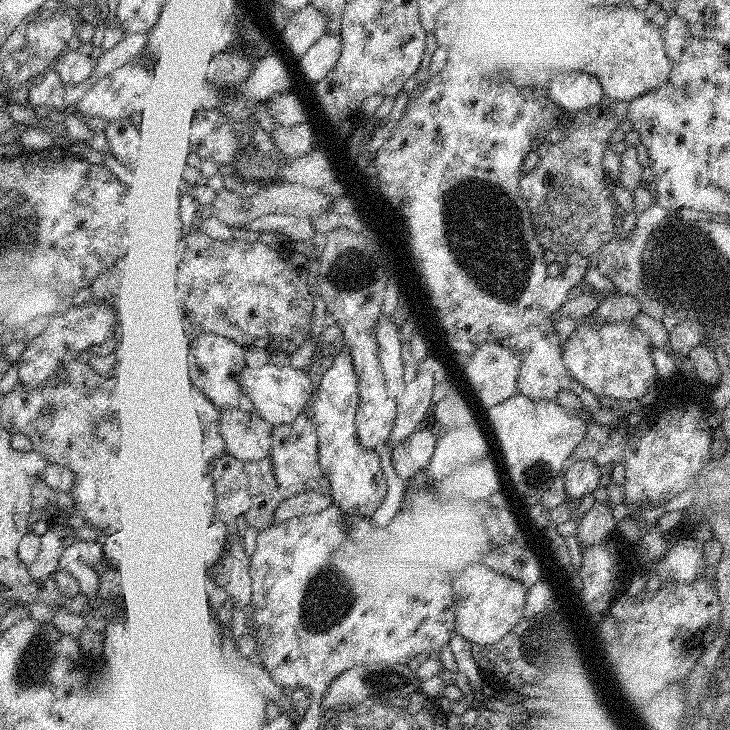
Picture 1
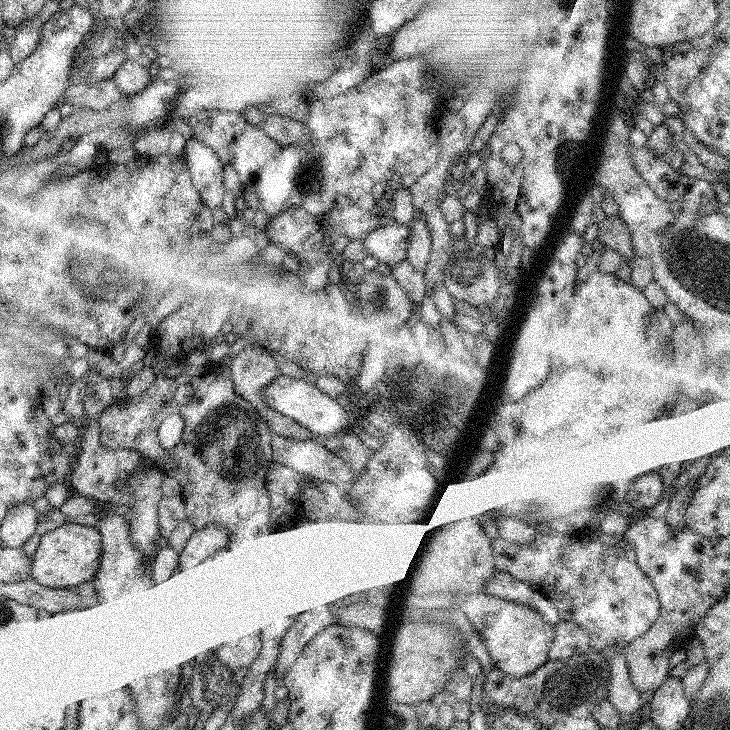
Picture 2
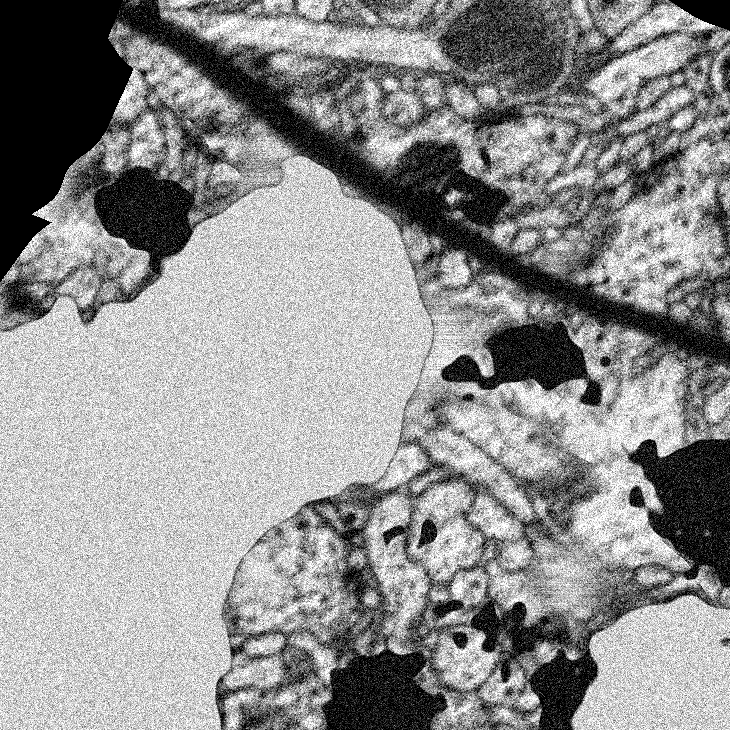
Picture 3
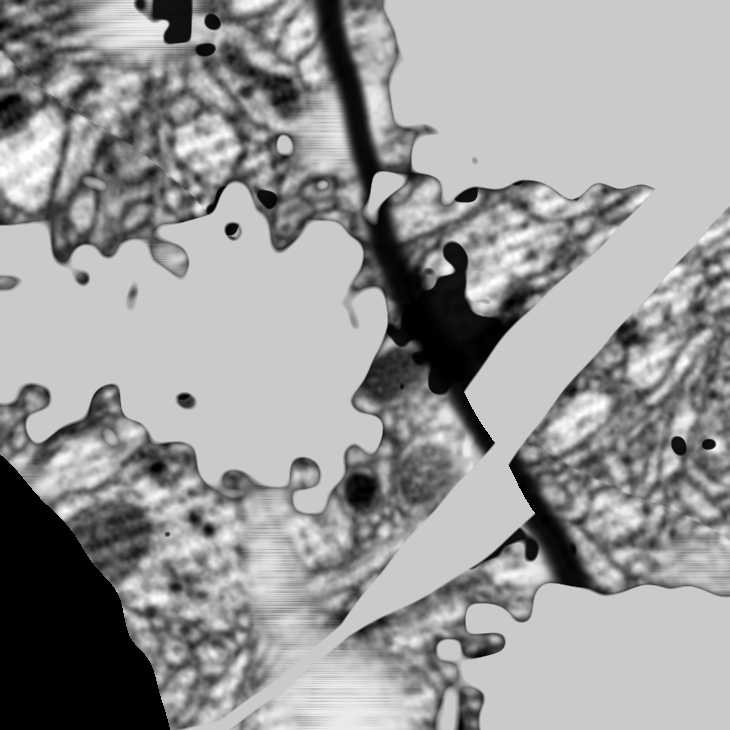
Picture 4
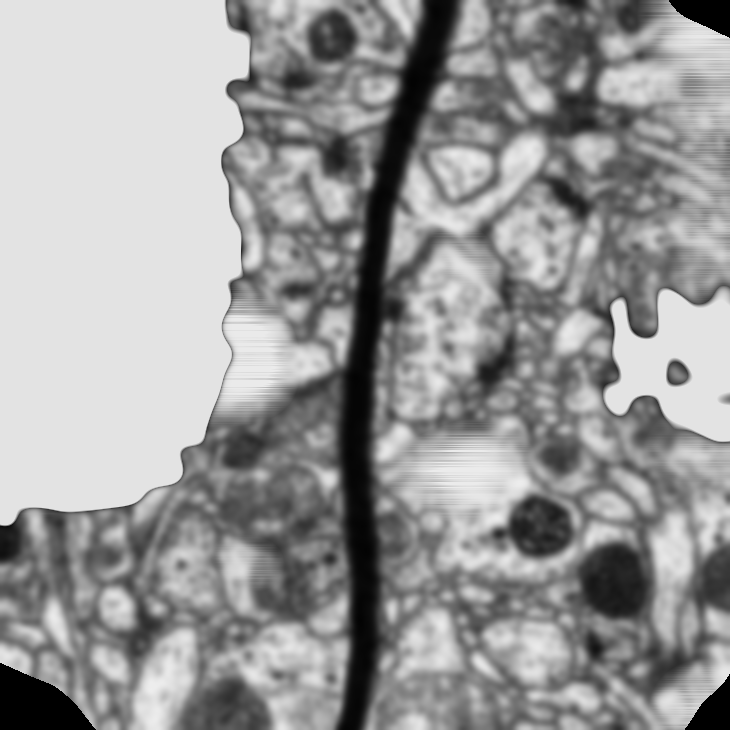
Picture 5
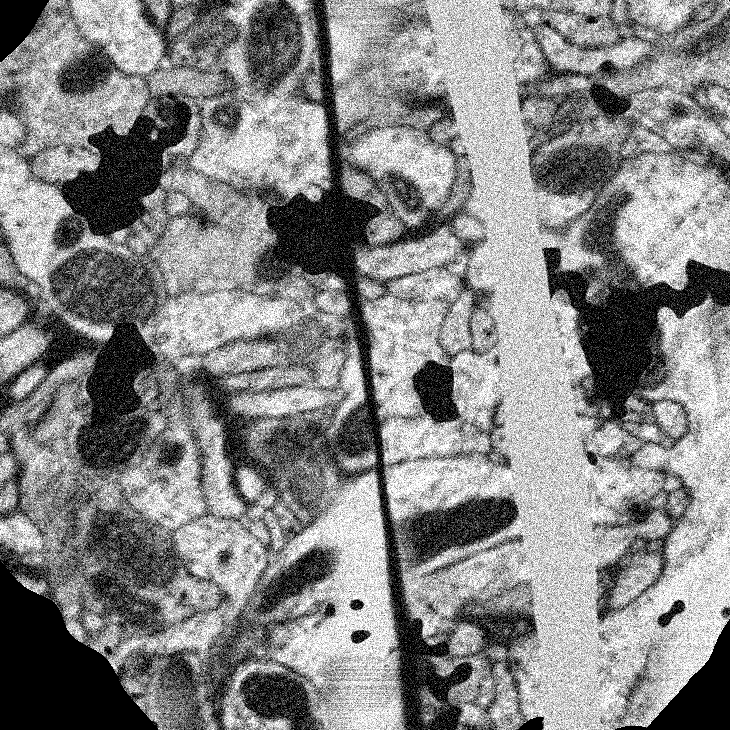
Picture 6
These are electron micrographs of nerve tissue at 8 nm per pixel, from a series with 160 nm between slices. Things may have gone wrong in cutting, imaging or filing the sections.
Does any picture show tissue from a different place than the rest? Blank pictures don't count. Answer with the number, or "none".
6

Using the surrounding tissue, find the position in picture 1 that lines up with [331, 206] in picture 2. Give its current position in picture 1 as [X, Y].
[305, 187]

